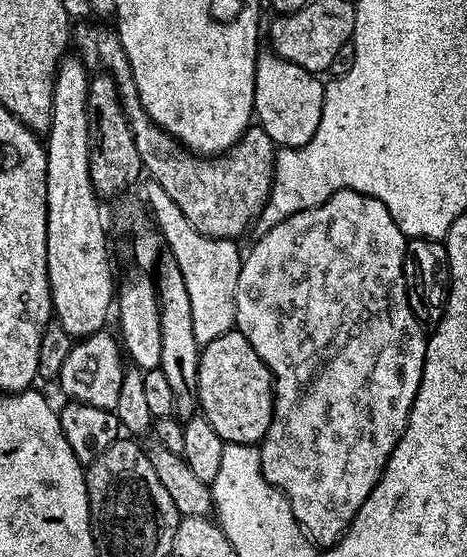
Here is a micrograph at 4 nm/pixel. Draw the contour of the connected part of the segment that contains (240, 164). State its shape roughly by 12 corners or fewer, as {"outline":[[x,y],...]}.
{"outline":[[115,29],[74,50],[116,81],[147,177],[208,238],[260,217],[277,145],[258,124],[201,160],[150,120]]}

